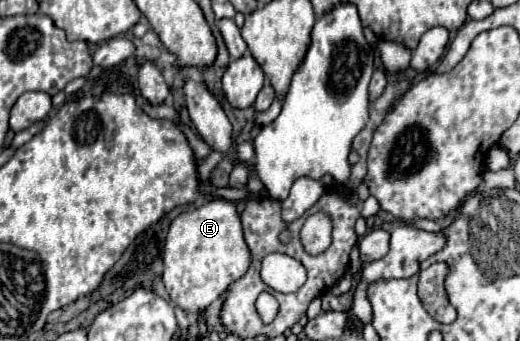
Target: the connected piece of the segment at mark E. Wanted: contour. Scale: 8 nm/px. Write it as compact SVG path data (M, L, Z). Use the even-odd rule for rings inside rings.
M213 198L199 208L181 212L171 222L163 252L163 284L175 309L184 310L183 317L197 319L199 312L213 304L229 288L229 284L247 272L249 262L251 254L243 240L241 218L235 204Z

